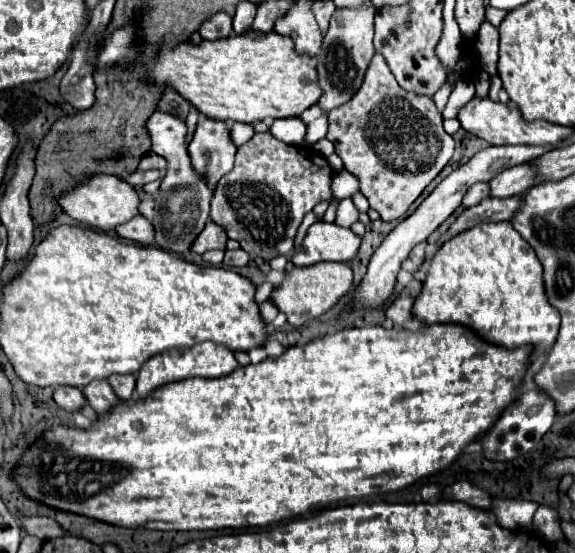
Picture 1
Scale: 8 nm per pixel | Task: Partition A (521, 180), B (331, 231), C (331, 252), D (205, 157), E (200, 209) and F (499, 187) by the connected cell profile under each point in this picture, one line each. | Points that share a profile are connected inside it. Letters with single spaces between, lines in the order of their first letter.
A F
B C
D
E

